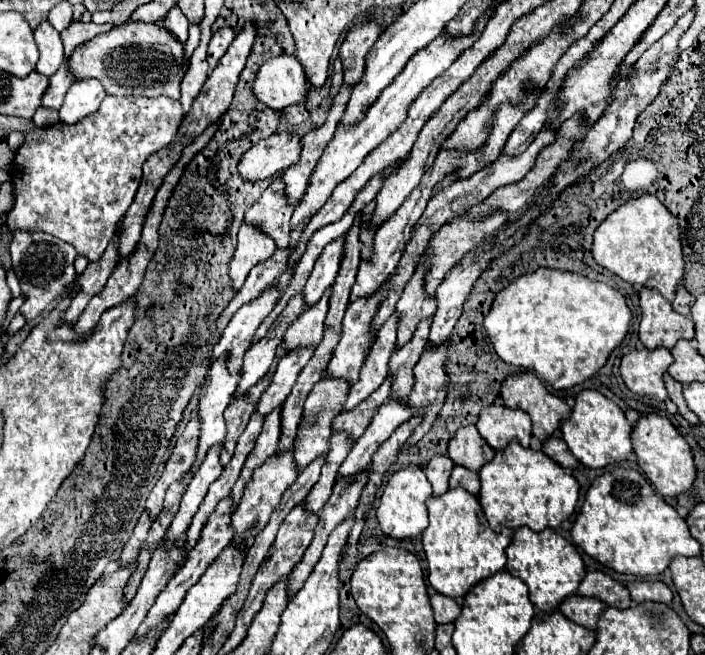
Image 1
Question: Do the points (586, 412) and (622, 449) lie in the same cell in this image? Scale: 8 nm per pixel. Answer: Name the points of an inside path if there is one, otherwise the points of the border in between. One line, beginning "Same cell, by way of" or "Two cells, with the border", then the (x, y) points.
Same cell, by way of (618, 418)

